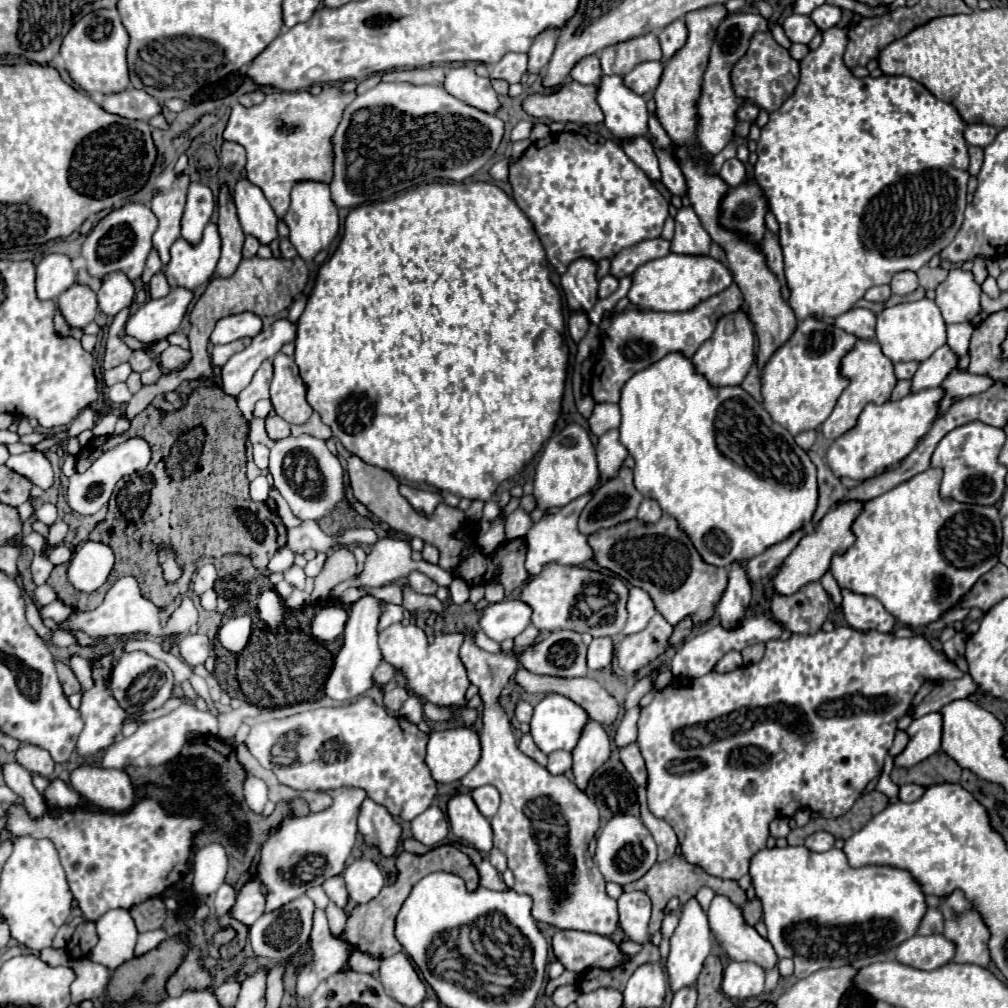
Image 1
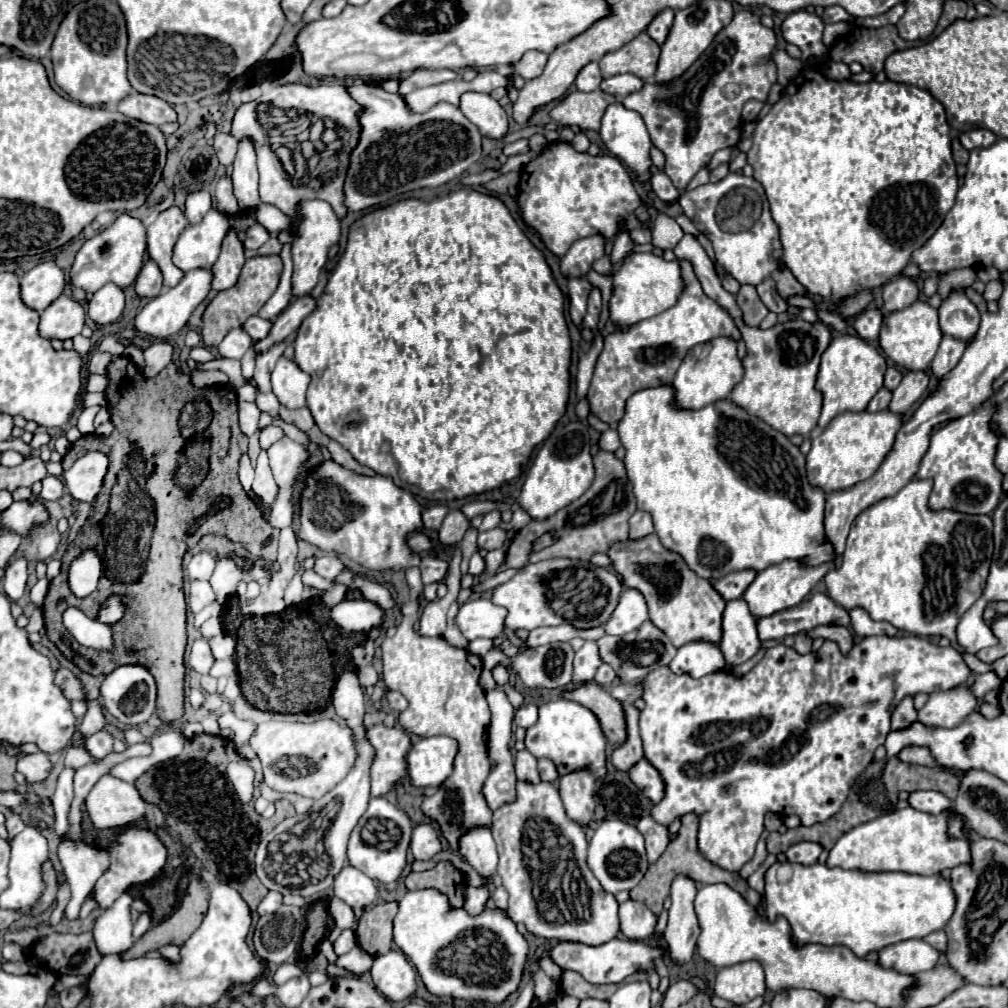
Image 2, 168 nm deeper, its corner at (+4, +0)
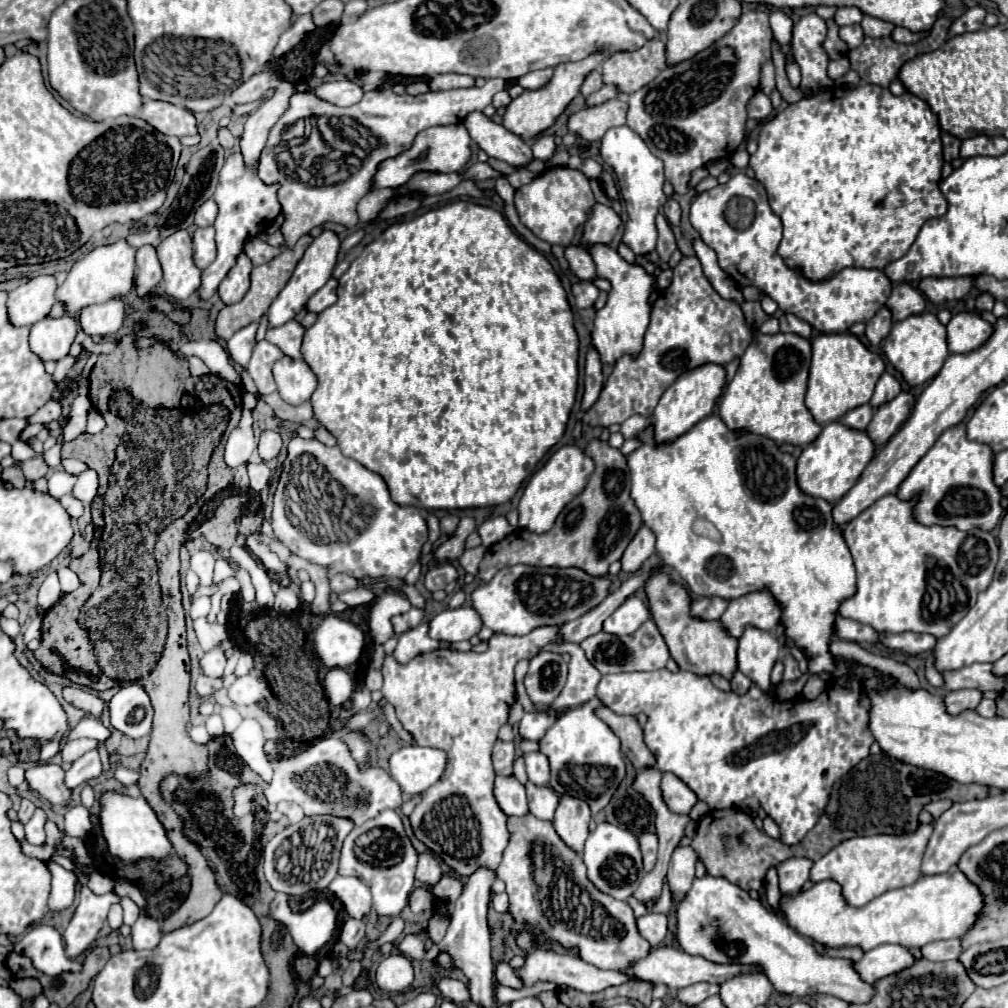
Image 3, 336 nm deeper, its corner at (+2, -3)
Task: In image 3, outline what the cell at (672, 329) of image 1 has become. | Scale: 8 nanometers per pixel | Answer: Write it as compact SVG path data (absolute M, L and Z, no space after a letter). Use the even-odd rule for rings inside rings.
M683 255L673 271L671 285L655 301L641 353L637 355L637 359L633 355L623 355L617 359L611 375L603 383L599 399L583 415L583 421L595 427L609 427L615 423L623 423L635 413L651 417L665 389L683 371L695 369L709 361L727 365L731 359L743 355L743 351L752 341L752 333L753 328L745 323L741 307L735 301L719 297L719 293L711 287L711 283L701 271L699 259Z

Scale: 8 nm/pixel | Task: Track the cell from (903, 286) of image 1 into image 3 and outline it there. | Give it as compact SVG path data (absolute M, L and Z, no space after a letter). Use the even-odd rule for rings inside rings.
M897 283L887 299L887 309L893 313L893 321L899 321L907 315L923 313L925 297L919 289L911 287L909 283Z

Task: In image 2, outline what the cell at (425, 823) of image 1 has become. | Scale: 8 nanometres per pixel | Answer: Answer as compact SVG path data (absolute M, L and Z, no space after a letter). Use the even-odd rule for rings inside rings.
M432 822L415 826L411 840L411 854L415 860L431 860L442 849L439 844L440 832L435 827Z

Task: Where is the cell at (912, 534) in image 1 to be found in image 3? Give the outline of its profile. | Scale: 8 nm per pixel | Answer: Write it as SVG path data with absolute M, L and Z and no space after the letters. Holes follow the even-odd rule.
M885 495L871 507L867 507L861 515L857 515L857 531L855 519L847 523L843 537L853 555L857 569L857 591L853 597L845 599L839 605L839 613L843 617L855 619L859 623L871 625L875 631L915 631L929 633L933 637L943 637L951 631L951 627L963 619L963 615L975 605L979 591L985 591L991 583L999 549L993 533L971 529L959 531L957 527L941 527L941 525L921 525L915 519L915 507L919 503L919 495L911 499L899 499L897 495Z

